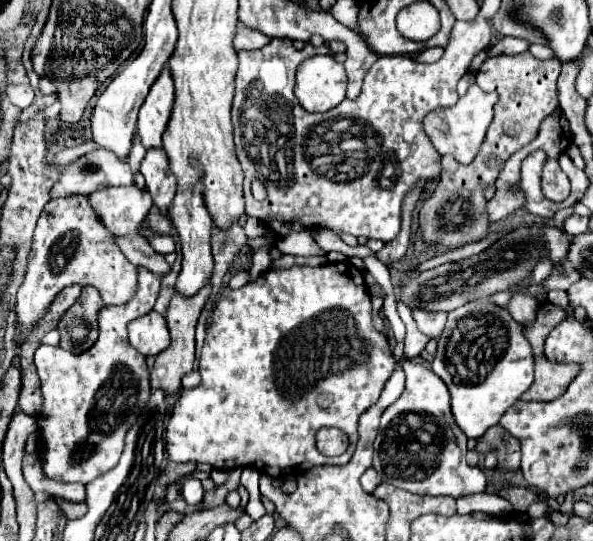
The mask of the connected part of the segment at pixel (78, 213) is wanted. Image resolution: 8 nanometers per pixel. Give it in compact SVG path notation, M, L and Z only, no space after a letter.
M87 197L53 199L45 205L37 221L27 261L27 273L17 291L19 339L25 337L31 327L45 315L55 295L59 295L63 287L75 283L97 287L107 307L127 303L127 299L135 295L137 287L135 265L131 265L113 243L113 235L99 223Z

